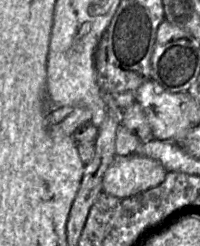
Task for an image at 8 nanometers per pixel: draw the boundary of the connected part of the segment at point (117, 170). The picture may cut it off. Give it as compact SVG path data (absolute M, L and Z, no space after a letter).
M131 154L116 156L103 177L103 192L126 198L161 184L167 170L157 161Z

